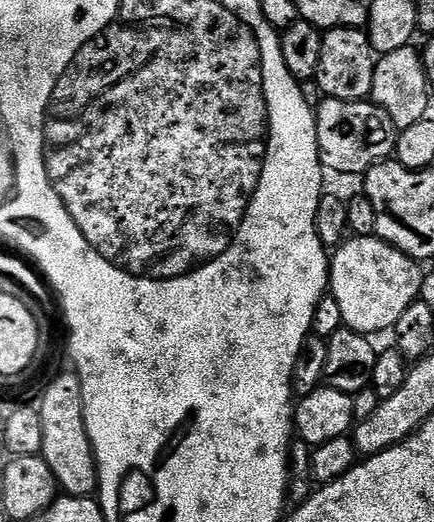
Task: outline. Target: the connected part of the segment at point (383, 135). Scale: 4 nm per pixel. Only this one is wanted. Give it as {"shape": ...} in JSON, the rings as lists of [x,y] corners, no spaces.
{"shape":[[[326,97],[316,110],[318,122],[318,153],[322,156],[323,170],[334,173],[366,172],[379,161],[387,160],[393,154],[398,142],[399,130],[392,123],[392,115],[371,103],[364,101],[341,101]]]}

